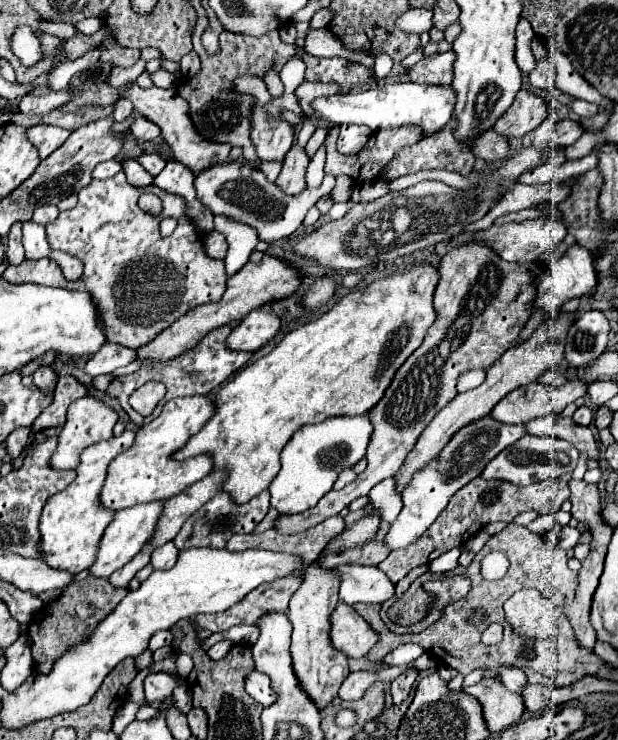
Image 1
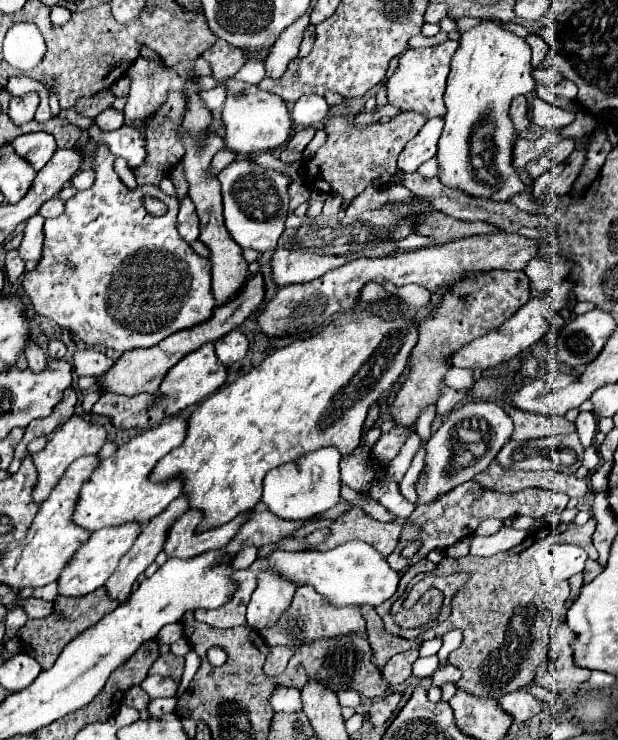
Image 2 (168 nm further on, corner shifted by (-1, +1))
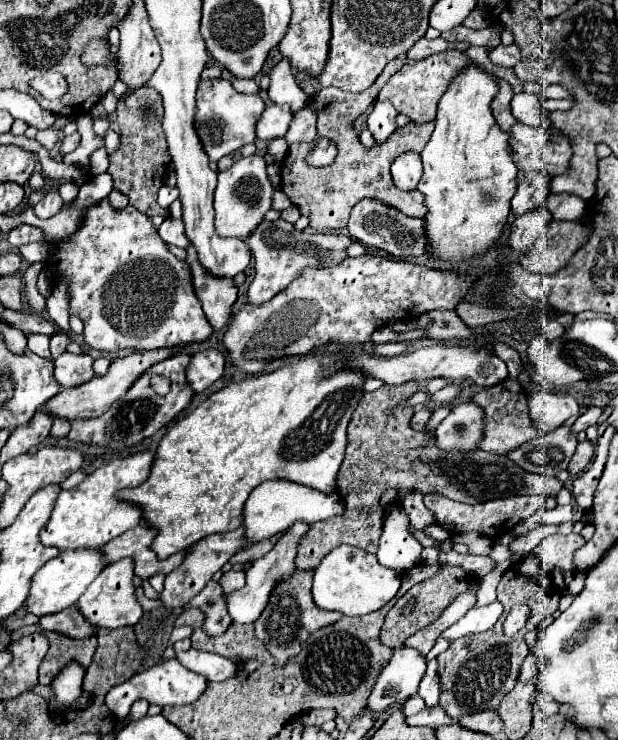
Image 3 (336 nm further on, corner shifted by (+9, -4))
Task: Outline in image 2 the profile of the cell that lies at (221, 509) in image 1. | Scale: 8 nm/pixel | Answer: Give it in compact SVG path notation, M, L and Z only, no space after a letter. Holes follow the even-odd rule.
M189 509L187 513L179 515L171 525L171 529L167 531L167 541L163 545L163 551L167 553L167 557L191 559L211 549L223 549L249 515L251 513L243 513L233 521L229 521L227 525L209 529L205 533L195 533L195 527L203 519L203 513Z

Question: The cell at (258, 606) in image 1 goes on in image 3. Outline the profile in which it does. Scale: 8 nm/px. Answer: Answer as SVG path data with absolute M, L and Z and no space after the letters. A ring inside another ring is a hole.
M215 580L207 582L207 586L191 602L187 602L183 608L185 610L199 608L205 614L203 630L209 636L223 634L231 624L231 616L227 612L227 594L223 592L221 584Z

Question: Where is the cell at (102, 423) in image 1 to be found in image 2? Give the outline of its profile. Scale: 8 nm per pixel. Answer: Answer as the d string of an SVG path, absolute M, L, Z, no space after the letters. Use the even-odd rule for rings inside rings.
M71 417L65 425L61 425L51 437L49 437L49 443L47 447L41 451L41 453L35 453L31 455L33 459L33 465L37 469L37 485L33 489L33 501L35 503L41 503L49 497L51 489L57 485L57 481L61 479L61 475L67 471L67 467L77 459L77 457L83 457L83 455L97 455L103 447L107 439L107 433L105 433L105 427L101 425L93 425L93 423L87 423L83 421L81 417Z

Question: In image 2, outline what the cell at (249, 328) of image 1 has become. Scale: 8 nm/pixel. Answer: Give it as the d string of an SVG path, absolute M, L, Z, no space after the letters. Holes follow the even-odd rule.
M231 331L227 333L225 337L221 337L219 341L215 341L215 353L219 357L219 361L229 367L233 365L235 361L243 359L247 355L247 349L249 349L249 341L247 337L241 333L241 331Z

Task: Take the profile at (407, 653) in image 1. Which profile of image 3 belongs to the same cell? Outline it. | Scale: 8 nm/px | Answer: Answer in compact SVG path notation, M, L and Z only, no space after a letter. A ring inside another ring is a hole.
M497 600L491 602L489 606L483 606L483 608L471 608L457 624L453 624L451 628L447 628L441 634L441 638L453 642L459 636L485 632L485 630L489 630L497 622L497 618L501 616L501 612L503 612L503 606Z

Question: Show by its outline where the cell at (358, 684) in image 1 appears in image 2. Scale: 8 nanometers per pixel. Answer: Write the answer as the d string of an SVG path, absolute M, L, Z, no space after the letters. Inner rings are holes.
M351 689L341 691L339 693L339 703L341 703L341 707L357 707L359 705L359 693L351 691Z

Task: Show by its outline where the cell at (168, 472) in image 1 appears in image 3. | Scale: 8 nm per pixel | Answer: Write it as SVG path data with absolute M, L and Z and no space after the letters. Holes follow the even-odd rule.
M137 452L129 458L115 458L109 464L103 464L93 474L89 474L79 486L63 490L55 502L55 510L49 518L49 524L41 532L41 542L45 546L57 546L59 550L75 548L99 548L109 540L121 536L129 528L143 522L143 508L117 498L117 490L125 486L139 486L149 478L153 468L155 452Z

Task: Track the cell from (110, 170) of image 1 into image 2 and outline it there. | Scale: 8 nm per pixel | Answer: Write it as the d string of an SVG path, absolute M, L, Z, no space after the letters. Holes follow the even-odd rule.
M87 169L87 171L77 173L71 183L75 185L75 189L89 189L93 185L93 179L95 179L95 173L91 169Z

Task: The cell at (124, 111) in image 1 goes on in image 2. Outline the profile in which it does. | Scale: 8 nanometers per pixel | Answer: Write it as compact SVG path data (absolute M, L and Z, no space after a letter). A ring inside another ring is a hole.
M105 109L103 113L99 113L95 117L95 123L101 131L115 131L119 129L123 123L125 123L125 117L121 111L115 111L115 109Z

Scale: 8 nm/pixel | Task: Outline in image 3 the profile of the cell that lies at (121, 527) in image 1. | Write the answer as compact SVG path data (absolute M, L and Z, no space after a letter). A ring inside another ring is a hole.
M77 548L77 550L61 552L57 558L49 560L37 572L37 578L33 578L33 590L29 592L29 598L25 602L27 612L35 616L43 616L73 606L83 596L87 586L101 574L103 568L105 568L105 554L101 552L101 548Z

